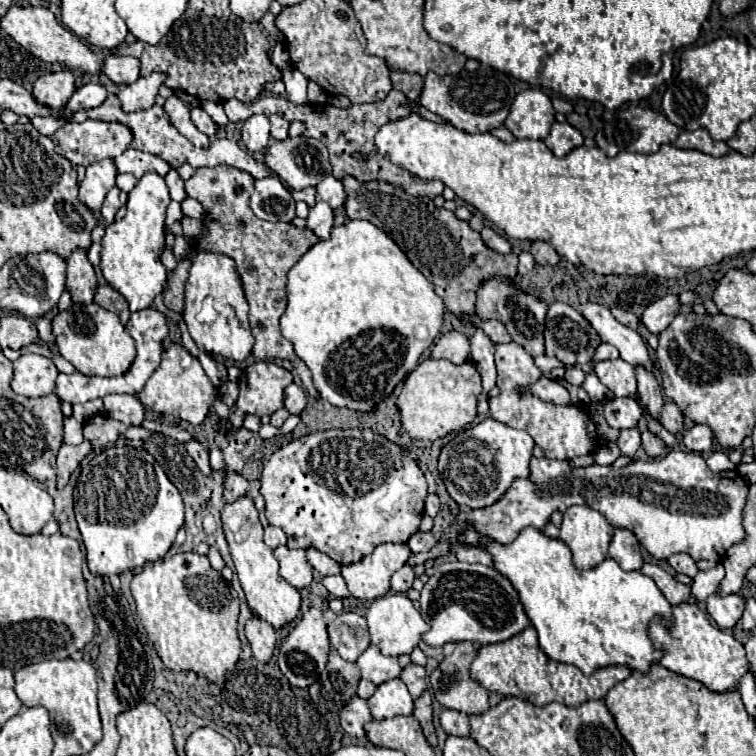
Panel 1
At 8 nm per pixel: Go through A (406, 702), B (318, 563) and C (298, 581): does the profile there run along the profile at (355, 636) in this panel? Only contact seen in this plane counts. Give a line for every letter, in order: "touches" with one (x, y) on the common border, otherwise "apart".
A: apart
B: apart
C: apart

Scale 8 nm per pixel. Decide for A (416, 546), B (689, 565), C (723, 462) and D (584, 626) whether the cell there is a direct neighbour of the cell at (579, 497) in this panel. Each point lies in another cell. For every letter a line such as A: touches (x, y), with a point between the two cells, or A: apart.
A: touches (425, 551)
B: touches (684, 553)
C: touches (715, 471)
D: touches (492, 537)

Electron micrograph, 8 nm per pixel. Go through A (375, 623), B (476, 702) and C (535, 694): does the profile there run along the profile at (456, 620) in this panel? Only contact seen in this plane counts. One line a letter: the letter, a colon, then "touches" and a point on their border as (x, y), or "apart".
A: touches (426, 621)
B: touches (466, 641)
C: touches (506, 639)

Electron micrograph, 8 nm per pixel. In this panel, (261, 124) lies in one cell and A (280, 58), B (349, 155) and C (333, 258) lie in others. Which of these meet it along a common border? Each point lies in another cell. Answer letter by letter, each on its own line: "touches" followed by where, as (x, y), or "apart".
A: apart
B: touches (256, 113)
C: apart

